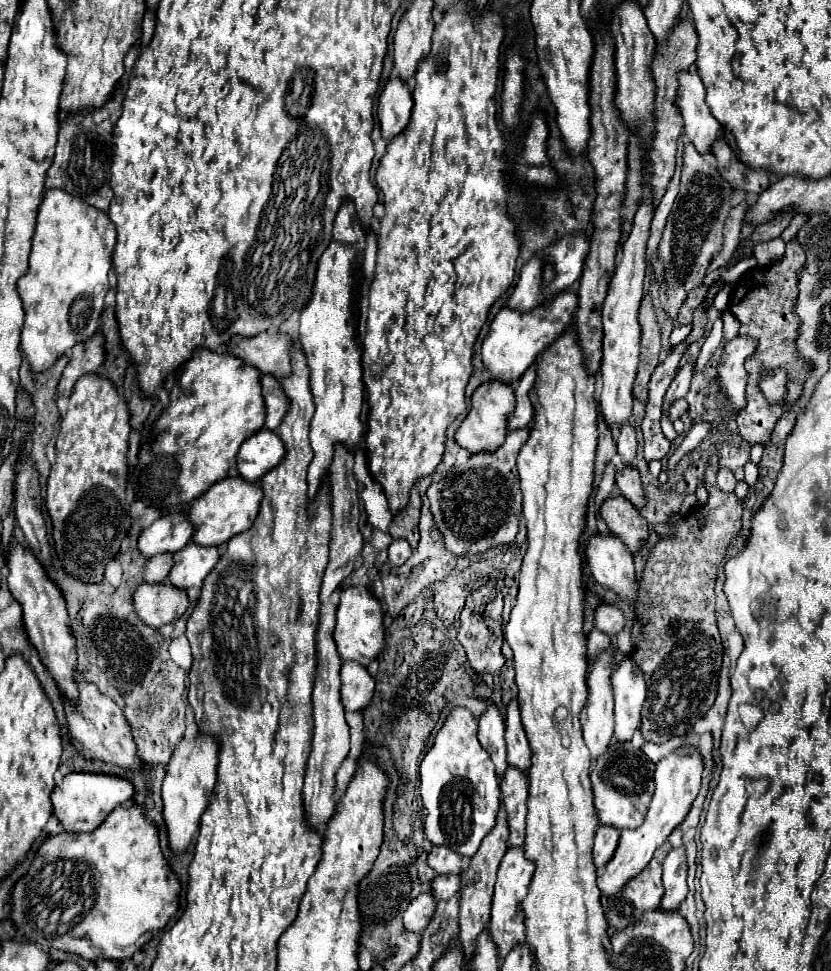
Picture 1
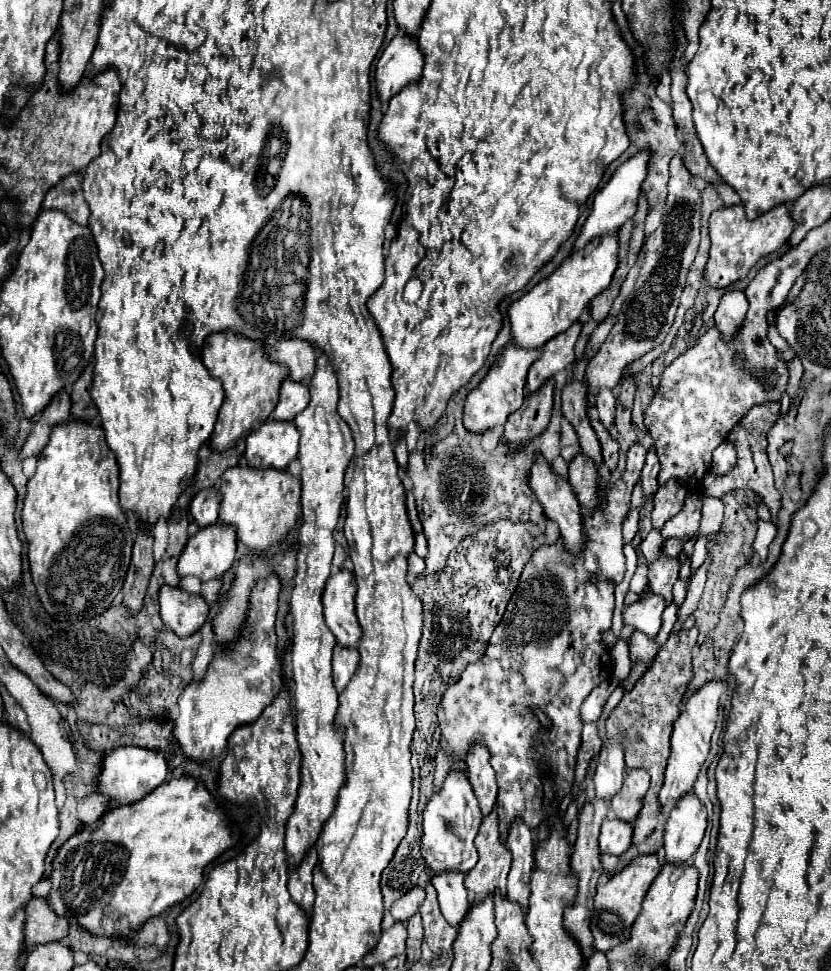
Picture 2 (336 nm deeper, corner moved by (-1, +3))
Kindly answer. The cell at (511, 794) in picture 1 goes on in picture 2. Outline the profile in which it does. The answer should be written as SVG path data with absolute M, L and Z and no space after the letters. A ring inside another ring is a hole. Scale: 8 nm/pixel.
M491 812L483 818L479 834L475 838L479 852L479 862L473 870L467 872L465 886L475 894L475 900L483 900L497 890L503 894L507 884L507 874L511 868L511 852L499 842L497 814Z

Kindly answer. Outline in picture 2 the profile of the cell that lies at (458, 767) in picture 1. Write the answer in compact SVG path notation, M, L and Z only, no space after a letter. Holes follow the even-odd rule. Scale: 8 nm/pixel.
M451 770L445 778L445 784L437 796L433 796L423 812L423 838L421 852L425 864L435 872L463 872L467 874L477 864L477 848L473 844L483 814L479 810L475 792L469 784L469 778L461 770Z

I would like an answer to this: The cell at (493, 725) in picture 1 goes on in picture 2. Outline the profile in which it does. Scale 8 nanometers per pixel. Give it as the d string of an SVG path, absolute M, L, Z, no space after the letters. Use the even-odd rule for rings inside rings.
M477 744L469 750L465 762L467 762L467 776L469 782L473 784L473 792L477 796L481 814L487 816L489 812L493 812L497 800L497 780L489 764L489 750Z

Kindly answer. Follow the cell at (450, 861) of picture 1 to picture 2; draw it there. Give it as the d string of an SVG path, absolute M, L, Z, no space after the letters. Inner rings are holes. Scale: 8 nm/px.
M441 872L431 880L437 890L441 914L451 926L459 926L471 908L463 880L465 876L459 872Z

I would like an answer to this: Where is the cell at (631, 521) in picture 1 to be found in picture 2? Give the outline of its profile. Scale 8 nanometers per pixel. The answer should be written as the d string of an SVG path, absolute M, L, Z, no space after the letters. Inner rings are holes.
M577 454L571 462L569 462L569 484L579 500L579 504L593 512L593 508L597 508L599 504L599 494L597 494L597 468L593 464L591 458L587 458L585 454Z

